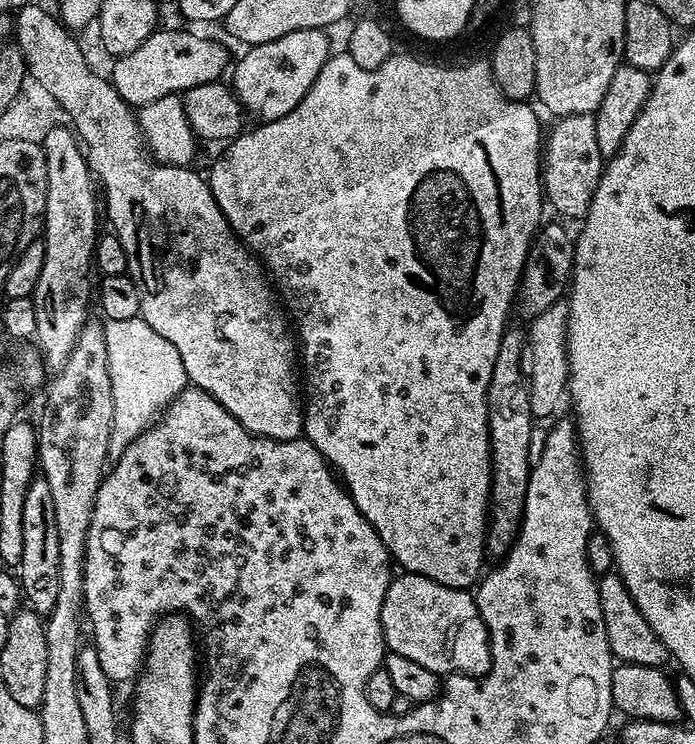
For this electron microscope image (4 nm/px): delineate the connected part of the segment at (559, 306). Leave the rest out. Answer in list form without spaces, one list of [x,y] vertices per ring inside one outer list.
[[[558,301],[549,309],[531,317],[525,333],[528,353],[528,397],[530,410],[535,419],[552,415],[560,400],[563,401],[568,385],[568,306],[565,301]]]

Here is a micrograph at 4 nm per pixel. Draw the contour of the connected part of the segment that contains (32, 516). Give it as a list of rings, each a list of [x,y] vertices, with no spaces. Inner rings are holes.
[[[42,478],[30,482],[26,503],[22,505],[22,558],[18,565],[18,579],[27,607],[41,614],[54,610],[54,602],[58,602],[58,529],[54,523],[50,482]]]

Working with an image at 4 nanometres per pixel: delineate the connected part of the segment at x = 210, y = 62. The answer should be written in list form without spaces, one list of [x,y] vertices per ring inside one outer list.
[[[164,28],[152,32],[138,50],[125,56],[117,56],[111,61],[110,79],[114,90],[133,109],[139,110],[158,98],[182,94],[199,84],[214,82],[229,71],[228,52],[216,40],[195,36],[192,32],[179,32],[176,28]]]

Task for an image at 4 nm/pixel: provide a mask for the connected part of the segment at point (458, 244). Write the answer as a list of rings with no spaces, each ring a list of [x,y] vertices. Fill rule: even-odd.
[[[333,54],[333,55],[331,55],[331,56],[329,56],[329,57],[328,57],[328,61],[326,61],[326,63],[325,63],[325,64],[324,64],[324,65],[323,65],[323,66],[322,66],[322,70],[318,70],[318,78],[314,78],[314,86],[310,86],[310,90],[306,90],[306,98],[302,98],[302,102],[298,102],[298,106],[294,106],[294,110],[290,110],[290,114],[286,114],[286,115],[285,115],[285,116],[283,116],[283,117],[282,117],[282,118],[278,118],[278,119],[277,119],[277,120],[265,120],[265,121],[263,121],[263,122],[260,122],[260,123],[257,123],[257,125],[258,125],[258,126],[257,126],[257,128],[252,128],[252,127],[249,127],[249,128],[248,128],[248,129],[247,129],[247,130],[245,130],[245,131],[243,131],[243,132],[241,132],[241,133],[240,133],[240,135],[239,135],[239,136],[236,136],[236,137],[234,137],[234,138],[233,138],[233,140],[229,140],[229,141],[227,141],[227,144],[226,144],[226,147],[225,147],[225,148],[228,148],[228,149],[226,149],[226,150],[225,150],[225,152],[224,152],[224,153],[222,153],[222,154],[221,154],[221,156],[220,156],[220,157],[218,157],[218,158],[217,158],[217,160],[216,160],[216,161],[214,161],[214,162],[213,162],[213,164],[212,164],[212,169],[210,169],[210,170],[209,170],[209,172],[206,172],[206,179],[207,179],[207,181],[208,181],[208,185],[209,185],[209,186],[210,186],[210,190],[211,190],[211,191],[212,191],[212,193],[213,193],[213,194],[214,194],[214,198],[215,198],[215,199],[216,199],[216,201],[217,201],[217,202],[218,202],[218,206],[219,206],[219,207],[220,207],[220,209],[221,209],[221,210],[222,210],[222,214],[223,214],[223,215],[224,215],[224,217],[225,217],[225,218],[226,218],[226,222],[227,222],[227,223],[228,223],[228,225],[230,225],[230,226],[231,226],[231,227],[232,227],[232,231],[233,231],[233,232],[235,232],[235,233],[236,233],[236,235],[237,235],[237,236],[239,236],[239,237],[240,237],[240,239],[241,239],[241,240],[243,240],[243,241],[244,241],[244,243],[245,243],[245,244],[247,244],[247,245],[248,245],[248,247],[249,247],[249,249],[251,249],[251,251],[252,251],[252,252],[253,252],[253,253],[255,253],[255,255],[256,255],[256,256],[257,256],[257,257],[259,257],[259,259],[260,259],[260,260],[261,260],[261,261],[262,261],[262,264],[263,264],[263,267],[264,267],[264,268],[265,268],[265,269],[266,269],[266,272],[267,272],[267,275],[268,275],[268,276],[269,276],[269,277],[271,277],[271,279],[272,279],[272,280],[273,280],[273,281],[274,281],[274,288],[275,288],[275,291],[276,291],[276,292],[277,292],[277,293],[278,293],[278,296],[279,296],[279,299],[280,299],[280,300],[281,300],[281,301],[282,301],[282,304],[283,304],[283,307],[284,307],[284,308],[285,308],[285,309],[286,309],[286,312],[287,312],[287,315],[288,315],[288,316],[289,316],[289,317],[290,317],[290,320],[291,320],[291,323],[292,323],[292,324],[293,324],[293,325],[294,325],[294,332],[295,332],[295,335],[296,335],[296,336],[297,336],[297,337],[298,337],[298,352],[299,352],[299,355],[300,355],[300,356],[301,356],[301,357],[302,357],[302,384],[303,384],[303,387],[304,387],[304,388],[305,388],[305,389],[306,389],[306,403],[305,403],[305,404],[304,404],[304,405],[303,405],[303,410],[304,410],[304,430],[303,430],[303,435],[304,435],[304,436],[305,436],[305,437],[306,437],[306,438],[307,438],[307,439],[308,439],[308,441],[309,441],[309,442],[310,442],[310,443],[311,443],[311,444],[313,444],[313,445],[314,445],[314,446],[315,446],[315,447],[316,447],[316,449],[317,449],[317,450],[319,450],[319,452],[321,452],[321,453],[322,453],[322,454],[323,454],[323,456],[324,456],[324,458],[325,458],[325,460],[327,460],[327,461],[328,461],[328,463],[329,463],[329,465],[331,465],[331,467],[332,467],[332,468],[333,468],[333,469],[335,469],[335,471],[336,471],[336,472],[337,472],[337,473],[339,473],[339,475],[340,475],[340,476],[341,476],[341,477],[342,477],[342,483],[343,483],[343,485],[344,485],[344,487],[345,487],[345,488],[347,488],[347,490],[348,490],[348,493],[349,493],[349,494],[350,494],[350,495],[352,495],[352,500],[353,500],[353,501],[354,501],[354,502],[355,502],[355,503],[356,503],[356,505],[357,505],[357,506],[358,506],[358,510],[359,510],[359,511],[360,511],[360,513],[361,513],[361,514],[362,514],[362,515],[364,515],[364,517],[365,517],[365,518],[366,518],[366,522],[370,522],[370,526],[374,526],[374,530],[375,530],[375,531],[376,531],[376,533],[377,533],[377,534],[378,534],[378,538],[382,538],[382,542],[383,542],[383,543],[384,543],[384,545],[385,545],[385,546],[386,546],[386,550],[387,550],[387,551],[388,551],[388,555],[389,555],[389,557],[391,557],[391,559],[392,559],[392,560],[393,560],[393,561],[395,561],[395,563],[396,563],[396,564],[397,564],[397,565],[399,565],[399,564],[398,564],[398,563],[400,563],[400,564],[401,564],[401,566],[402,566],[402,567],[401,567],[401,569],[403,569],[403,571],[404,571],[404,572],[413,572],[413,573],[414,573],[414,574],[418,574],[418,575],[419,575],[419,576],[425,576],[425,577],[426,577],[426,578],[430,578],[430,579],[431,579],[431,580],[433,580],[433,581],[434,581],[434,582],[442,582],[442,586],[450,586],[450,587],[451,587],[451,588],[462,588],[462,589],[465,589],[465,590],[468,590],[468,589],[471,589],[471,588],[472,588],[472,587],[473,587],[473,585],[475,585],[475,584],[476,584],[476,583],[477,583],[477,581],[479,581],[479,580],[480,580],[480,579],[481,579],[481,576],[482,576],[482,569],[483,569],[483,568],[484,568],[484,567],[485,567],[485,565],[484,565],[484,566],[483,566],[483,564],[484,564],[484,556],[485,556],[485,557],[486,557],[486,533],[487,533],[487,531],[488,531],[488,495],[489,495],[489,494],[490,494],[490,490],[491,490],[491,489],[492,489],[492,447],[491,447],[491,446],[490,446],[490,442],[489,442],[489,441],[488,441],[488,387],[489,387],[489,386],[490,386],[490,378],[491,378],[491,377],[492,377],[492,375],[493,375],[493,374],[494,374],[494,358],[498,358],[498,346],[499,346],[499,345],[500,345],[500,343],[501,343],[501,342],[502,342],[502,338],[503,338],[503,337],[504,337],[504,329],[505,329],[505,327],[506,327],[506,325],[507,325],[507,324],[508,324],[508,323],[509,323],[509,320],[508,320],[508,311],[510,311],[510,310],[511,310],[511,311],[513,311],[513,308],[514,308],[514,301],[515,301],[515,299],[516,299],[516,294],[517,294],[517,291],[518,291],[518,289],[519,289],[519,286],[520,286],[520,275],[522,275],[522,273],[524,273],[524,263],[525,263],[525,262],[526,262],[526,258],[527,258],[527,257],[528,257],[528,248],[529,248],[529,247],[530,247],[530,245],[531,245],[531,244],[532,244],[532,240],[533,240],[533,238],[535,238],[535,236],[536,236],[536,234],[537,234],[537,231],[538,231],[538,229],[539,229],[539,228],[540,228],[540,227],[541,227],[541,224],[542,224],[542,219],[541,219],[541,220],[540,220],[540,215],[542,215],[542,214],[543,214],[543,212],[544,212],[544,208],[545,208],[545,212],[546,212],[546,201],[545,201],[545,199],[544,199],[544,194],[543,194],[543,191],[542,191],[542,128],[541,128],[541,132],[540,132],[540,120],[539,120],[539,118],[538,118],[538,117],[536,117],[536,112],[535,112],[535,110],[534,110],[534,109],[532,109],[532,108],[531,108],[531,106],[530,106],[530,105],[531,105],[531,103],[528,103],[528,102],[525,102],[525,101],[523,101],[523,100],[511,100],[511,99],[510,99],[510,98],[506,98],[506,97],[505,97],[505,96],[504,96],[504,95],[503,95],[503,94],[502,94],[502,90],[498,90],[498,86],[497,86],[497,85],[496,85],[496,83],[495,83],[495,82],[494,82],[494,78],[493,78],[493,77],[492,77],[492,65],[491,65],[491,63],[488,63],[488,62],[485,62],[485,61],[484,61],[484,64],[483,64],[483,62],[482,62],[482,61],[480,61],[480,60],[476,60],[476,61],[474,61],[474,62],[473,62],[473,64],[464,64],[464,65],[462,65],[462,66],[461,66],[461,68],[443,68],[443,66],[442,66],[442,65],[440,65],[440,64],[427,64],[427,62],[426,62],[426,61],[424,61],[424,60],[419,60],[419,58],[418,58],[418,57],[416,57],[416,56],[400,56],[400,54],[394,54],[394,55],[392,55],[392,56],[391,56],[391,58],[389,58],[389,59],[388,59],[388,60],[387,60],[387,61],[386,61],[386,62],[382,62],[382,66],[378,66],[378,67],[377,67],[377,68],[375,68],[375,69],[374,69],[374,70],[362,70],[362,66],[358,66],[358,62],[354,62],[354,58],[350,58],[350,57],[349,57],[349,56],[348,56],[348,55],[347,55],[347,54],[340,54],[340,56],[339,56],[339,54]]]

